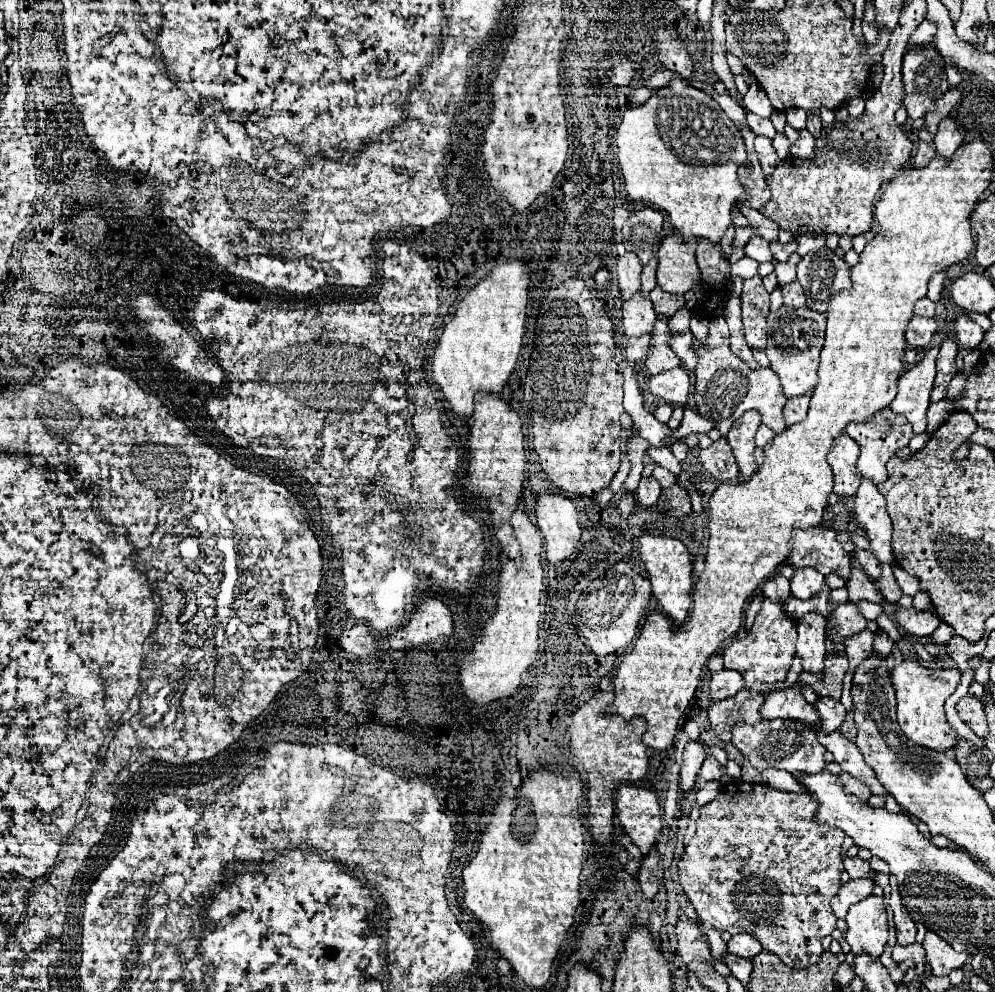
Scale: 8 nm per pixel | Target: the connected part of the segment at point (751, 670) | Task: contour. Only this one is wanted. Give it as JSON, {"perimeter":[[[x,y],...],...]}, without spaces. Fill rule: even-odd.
{"perimeter":[[[763,598],[763,606],[751,626],[751,630],[747,632],[745,638],[733,642],[725,654],[725,668],[727,670],[737,670],[741,672],[741,676],[745,678],[745,686],[753,688],[753,684],[773,684],[773,682],[781,682],[785,680],[791,662],[795,658],[795,642],[797,642],[797,622],[787,616],[787,612],[783,610],[781,602],[773,602],[771,598]]]}

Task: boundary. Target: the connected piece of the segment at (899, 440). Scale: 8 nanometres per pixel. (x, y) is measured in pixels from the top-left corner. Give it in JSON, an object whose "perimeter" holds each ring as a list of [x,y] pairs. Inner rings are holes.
{"perimeter":[[[883,408],[881,412],[873,414],[869,420],[865,422],[851,422],[845,432],[861,446],[861,456],[859,456],[859,462],[857,462],[857,470],[859,470],[859,476],[873,482],[873,484],[881,484],[885,480],[889,480],[889,474],[887,474],[887,460],[901,448],[905,448],[911,440],[911,424],[909,420],[905,420],[905,416],[897,416],[891,412],[891,408]]]}

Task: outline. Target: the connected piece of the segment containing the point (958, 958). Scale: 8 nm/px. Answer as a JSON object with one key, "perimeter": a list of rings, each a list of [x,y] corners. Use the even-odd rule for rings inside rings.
{"perimeter":[[[927,932],[923,946],[927,950],[927,962],[931,964],[933,976],[947,976],[953,968],[961,968],[967,960],[965,952],[955,952],[943,938],[935,932]]]}

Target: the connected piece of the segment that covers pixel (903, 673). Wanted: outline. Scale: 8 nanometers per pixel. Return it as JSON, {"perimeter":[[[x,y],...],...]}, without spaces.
{"perimeter":[[[903,660],[893,668],[891,682],[897,696],[897,722],[909,740],[935,750],[947,750],[953,746],[953,736],[957,734],[945,720],[943,704],[955,692],[960,679],[961,672],[957,668],[931,670],[915,660]]]}

